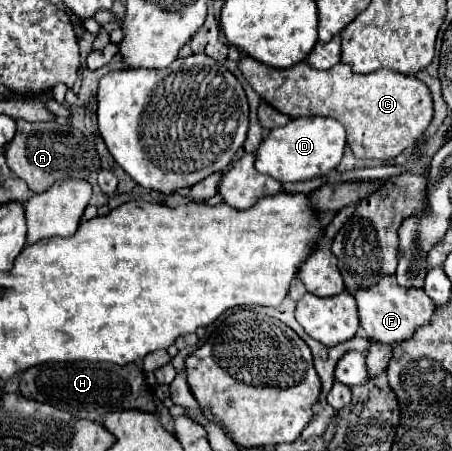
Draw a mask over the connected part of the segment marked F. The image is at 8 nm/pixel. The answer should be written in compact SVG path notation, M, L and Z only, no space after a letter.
M384 276L376 286L356 292L354 298L358 302L360 326L364 328L366 336L388 346L396 346L412 338L420 326L430 324L432 312L436 308L422 288L402 288L396 282L396 276Z

